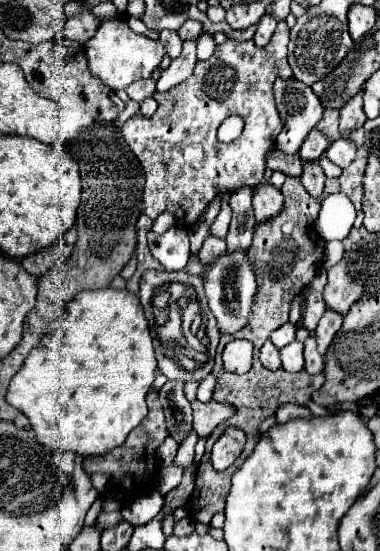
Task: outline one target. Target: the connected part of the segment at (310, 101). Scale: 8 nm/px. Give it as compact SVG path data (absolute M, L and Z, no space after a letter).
M297 81L275 83L275 101L285 123L275 147L287 155L293 155L299 151L309 131L319 123L323 105L317 101L311 87L299 85Z

